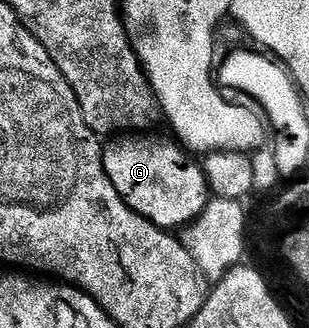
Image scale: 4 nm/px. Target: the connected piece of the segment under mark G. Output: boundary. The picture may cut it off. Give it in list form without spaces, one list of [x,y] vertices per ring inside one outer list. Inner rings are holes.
[[[121,134],[104,145],[101,157],[107,178],[143,218],[166,230],[190,225],[209,204],[211,193],[204,167],[176,139],[157,134]]]

